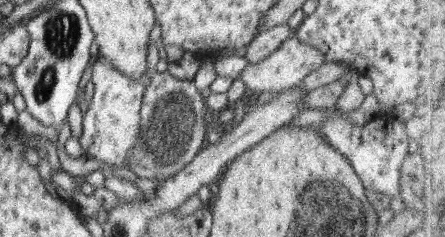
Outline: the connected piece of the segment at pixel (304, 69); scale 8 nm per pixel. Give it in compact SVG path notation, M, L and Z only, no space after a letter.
M290 32L288 36L290 38L283 42L281 48L272 52L270 57L257 63L249 63L242 71L240 79L246 85L247 94L257 97L262 92L278 93L289 88L294 88L300 85L310 72L315 71L324 62L324 55L316 47L306 45L296 35L291 38L291 35L293 33Z

